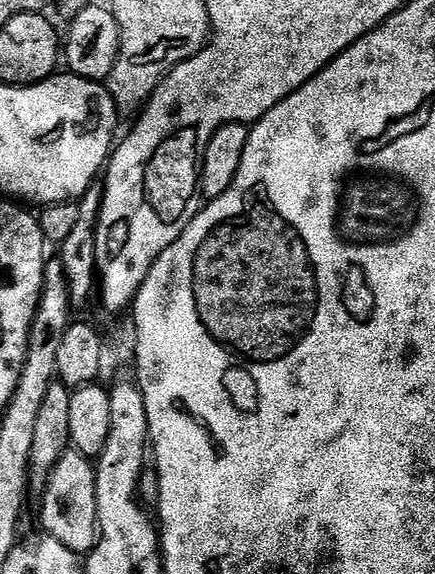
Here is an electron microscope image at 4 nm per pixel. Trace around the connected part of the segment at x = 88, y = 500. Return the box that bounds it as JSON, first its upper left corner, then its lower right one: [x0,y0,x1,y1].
[40,450,97,554]

